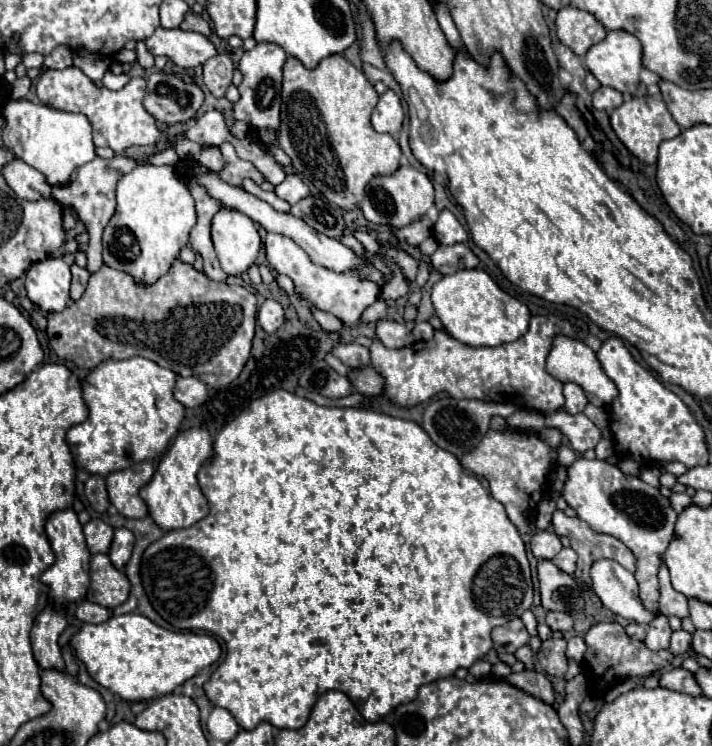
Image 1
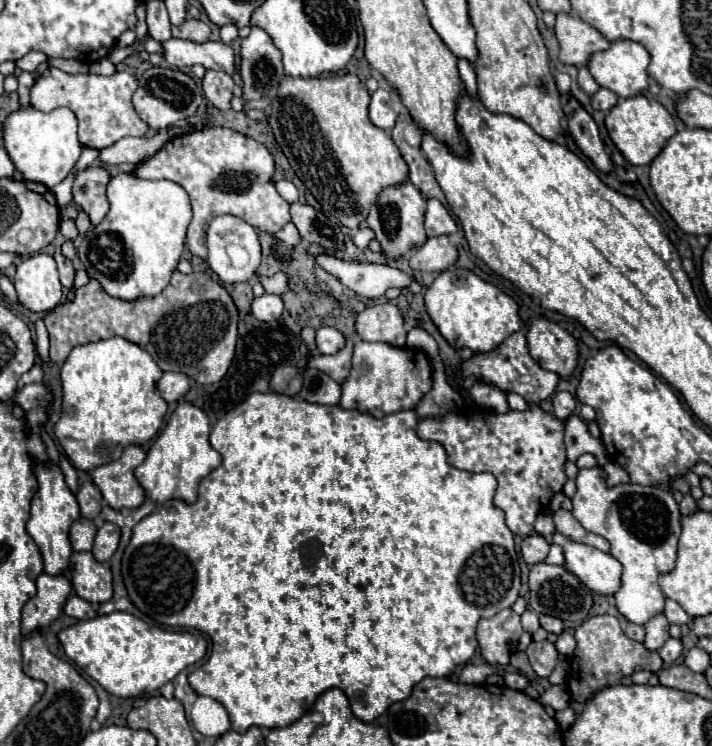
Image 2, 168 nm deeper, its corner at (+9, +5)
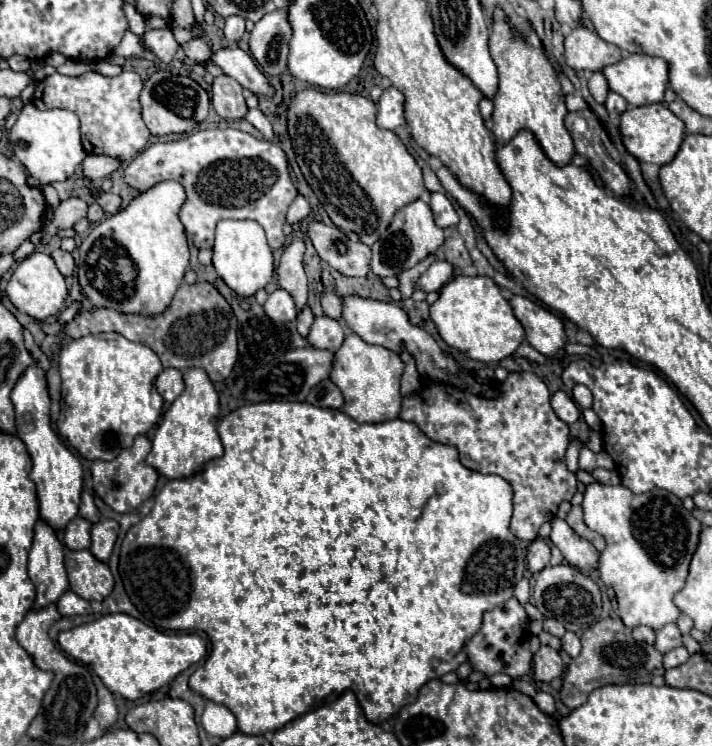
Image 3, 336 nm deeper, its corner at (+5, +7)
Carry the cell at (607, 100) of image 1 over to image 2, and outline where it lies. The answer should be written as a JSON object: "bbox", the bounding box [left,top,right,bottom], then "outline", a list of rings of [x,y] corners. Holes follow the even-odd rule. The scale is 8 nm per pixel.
{"bbox":[592,89,618,113],"outline":[[[598,89],[592,95],[592,107],[598,111],[604,111],[604,113],[608,113],[616,103],[618,103],[618,95],[612,93],[610,89]]]}

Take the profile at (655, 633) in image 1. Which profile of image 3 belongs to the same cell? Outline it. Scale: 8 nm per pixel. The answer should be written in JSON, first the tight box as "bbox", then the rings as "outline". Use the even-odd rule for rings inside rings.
{"bbox":[654,623,682,653],"outline":[[[668,623],[660,631],[656,631],[654,647],[660,653],[668,653],[668,651],[672,651],[672,649],[676,649],[680,645],[682,645],[682,635],[680,635],[680,631],[678,631],[678,627],[674,623]]]}

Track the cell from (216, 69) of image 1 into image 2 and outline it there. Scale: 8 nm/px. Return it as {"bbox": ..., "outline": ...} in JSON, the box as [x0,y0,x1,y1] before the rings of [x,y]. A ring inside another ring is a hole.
{"bbox":[202,71,234,111],"outline":[[[206,71],[202,79],[204,95],[206,99],[220,111],[230,109],[230,99],[232,99],[232,89],[234,89],[234,79],[228,77],[226,73],[220,71]]]}

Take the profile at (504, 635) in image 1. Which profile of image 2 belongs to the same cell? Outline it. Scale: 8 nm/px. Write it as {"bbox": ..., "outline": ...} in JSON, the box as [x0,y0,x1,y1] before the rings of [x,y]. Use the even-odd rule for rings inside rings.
{"bbox":[476,609,522,667],"outline":[[[502,609],[490,619],[480,619],[476,629],[476,639],[482,657],[490,665],[506,667],[510,663],[510,655],[518,647],[518,639],[522,635],[520,615],[512,609]]]}

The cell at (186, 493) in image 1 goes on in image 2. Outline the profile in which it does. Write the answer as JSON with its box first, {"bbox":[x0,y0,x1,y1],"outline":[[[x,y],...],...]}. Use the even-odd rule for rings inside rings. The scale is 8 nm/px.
{"bbox":[136,401,220,503],"outline":[[[182,401],[170,415],[164,431],[152,443],[144,463],[136,467],[136,479],[146,489],[146,495],[156,503],[164,503],[168,499],[182,499],[186,503],[194,503],[198,483],[212,469],[216,469],[220,461],[220,453],[210,445],[210,421],[206,413],[200,407]]]}

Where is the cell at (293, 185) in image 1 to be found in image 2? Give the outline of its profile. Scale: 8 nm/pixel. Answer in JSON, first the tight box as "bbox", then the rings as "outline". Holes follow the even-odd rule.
{"bbox":[132,127,290,259],"outline":[[[210,127],[172,137],[150,159],[138,163],[132,175],[140,179],[168,179],[184,187],[190,195],[194,213],[186,233],[186,247],[192,255],[202,259],[206,259],[208,225],[218,215],[234,215],[244,221],[250,219],[256,229],[268,235],[274,235],[290,223],[288,203],[278,195],[272,183],[274,157],[262,143],[232,129]]]}

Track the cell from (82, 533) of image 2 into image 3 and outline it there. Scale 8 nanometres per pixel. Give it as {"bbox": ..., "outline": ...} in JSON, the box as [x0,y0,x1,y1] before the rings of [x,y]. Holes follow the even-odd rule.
{"bbox":[64,517,92,549],"outline":[[[74,517],[64,531],[64,543],[68,549],[88,549],[92,539],[90,539],[90,529],[92,523],[84,517]]]}

